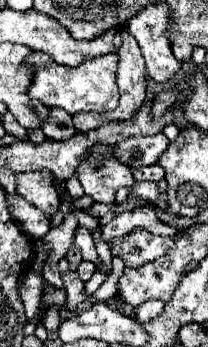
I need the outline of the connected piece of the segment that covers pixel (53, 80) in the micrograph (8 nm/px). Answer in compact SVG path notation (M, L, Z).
M35 52L33 56L27 56L25 60L33 68L33 78L29 86L29 96L41 100L45 106L53 108L63 108L69 114L77 114L83 110L113 110L119 100L119 90L117 90L117 54L107 54L107 56L97 56L97 58L87 58L81 66L69 68L57 64L51 56L45 56L43 52Z

